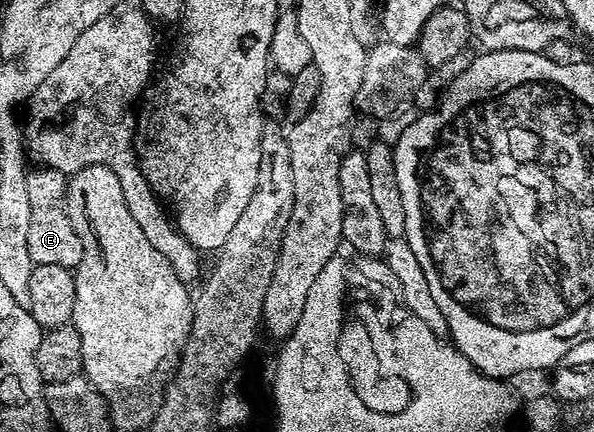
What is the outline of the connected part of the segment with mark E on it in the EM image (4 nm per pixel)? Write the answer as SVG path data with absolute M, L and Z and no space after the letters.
M48 167L30 168L26 175L31 221L28 224L27 248L34 265L58 265L76 270L83 259L83 243L71 227L65 206L66 174Z

